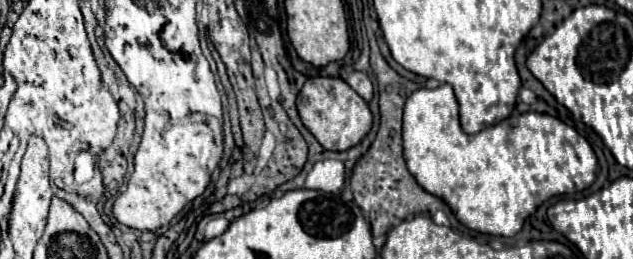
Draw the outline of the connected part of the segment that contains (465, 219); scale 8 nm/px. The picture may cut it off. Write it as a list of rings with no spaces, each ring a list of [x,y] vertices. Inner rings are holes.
[[[428,79],[425,86],[430,89],[413,91],[403,109],[403,153],[407,159],[407,169],[427,193],[443,199],[457,221],[465,227],[487,235],[513,237],[521,231],[523,221],[535,213],[545,199],[583,191],[593,183],[597,157],[591,145],[557,117],[531,111],[511,115],[501,123],[479,131],[477,135],[467,135],[459,125],[459,109],[453,89],[449,85],[440,85],[435,79]]]

